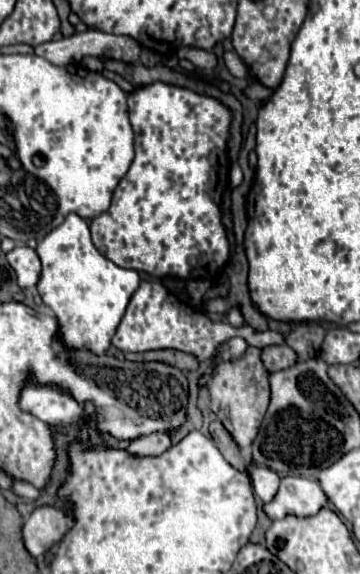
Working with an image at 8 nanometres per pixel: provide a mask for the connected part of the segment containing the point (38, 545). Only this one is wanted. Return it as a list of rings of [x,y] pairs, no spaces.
[[[57,506],[35,508],[21,528],[25,550],[33,558],[43,556],[49,548],[59,544],[59,540],[71,526],[73,526],[71,512],[63,514]]]

